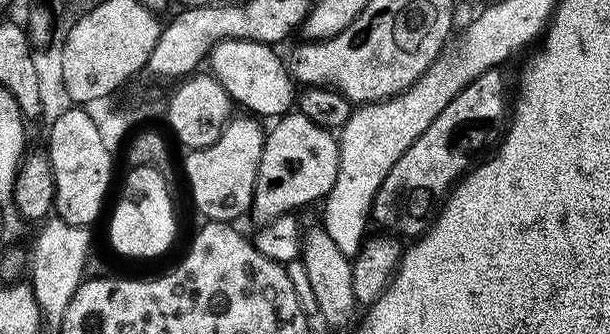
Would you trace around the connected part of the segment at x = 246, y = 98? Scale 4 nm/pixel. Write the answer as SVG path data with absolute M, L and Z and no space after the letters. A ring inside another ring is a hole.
M223 40L213 46L212 51L208 53L207 63L212 64L212 68L210 67L211 75L215 76L216 81L228 91L229 98L239 107L240 104L244 107L241 109L260 118L265 118L264 116L279 118L293 111L298 88L292 79L291 72L288 71L285 57L283 55L280 57L276 52L279 51L271 44L259 44L249 40Z

